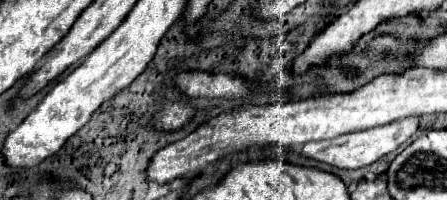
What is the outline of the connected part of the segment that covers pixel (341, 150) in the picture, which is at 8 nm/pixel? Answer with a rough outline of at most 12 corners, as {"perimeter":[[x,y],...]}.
{"perimeter":[[418,118],[306,142],[304,158],[340,170],[374,164],[416,130]]}

